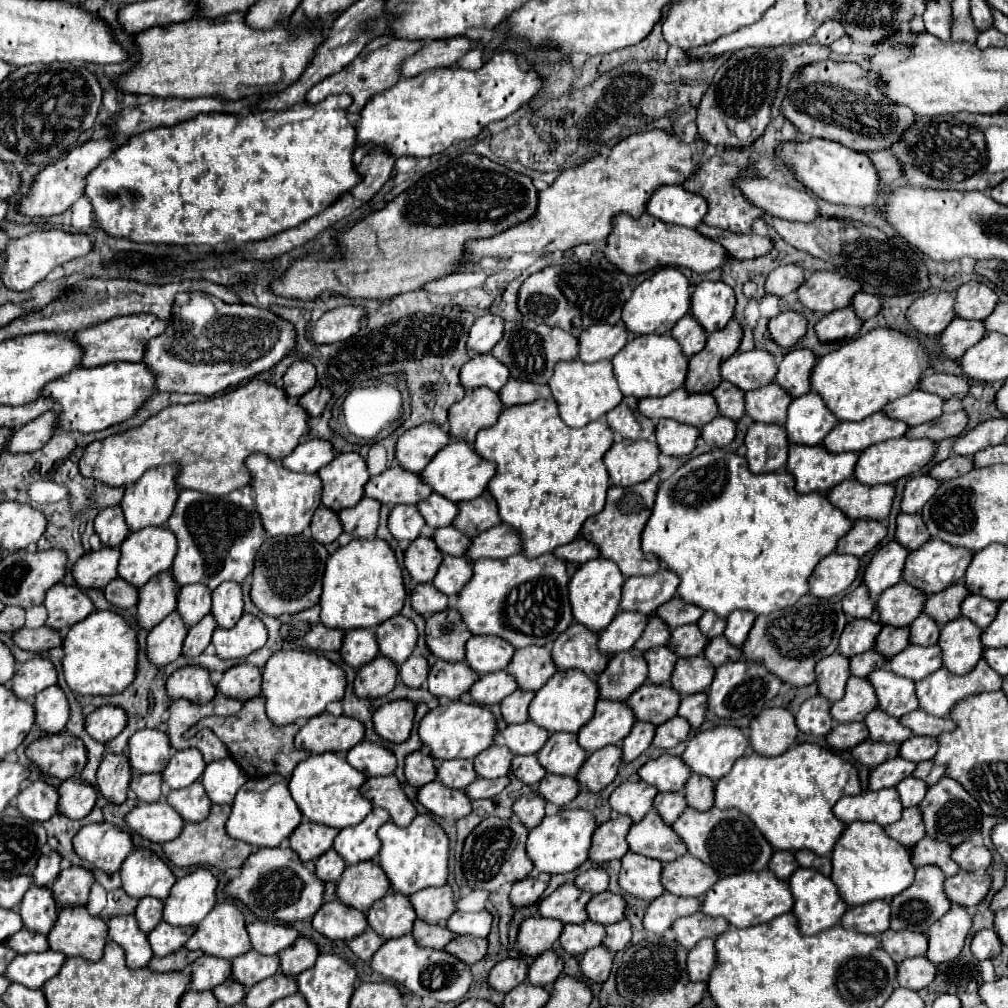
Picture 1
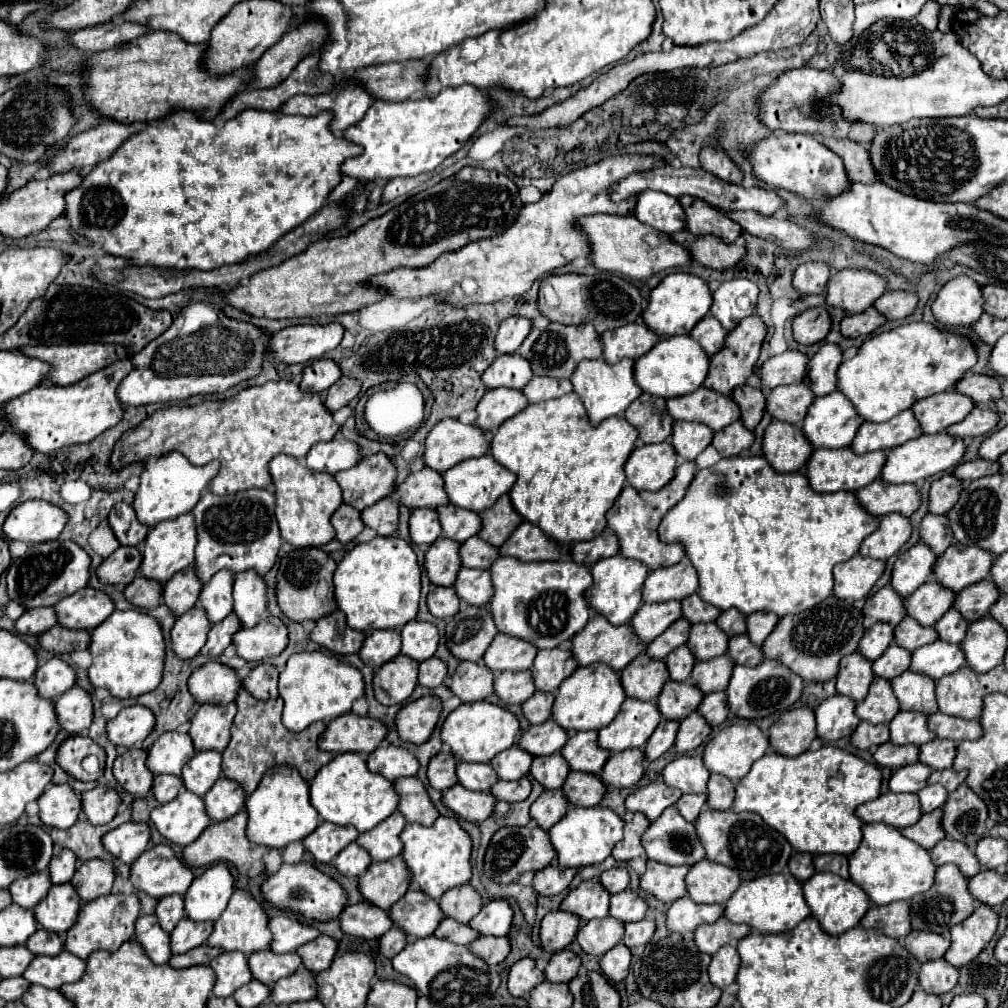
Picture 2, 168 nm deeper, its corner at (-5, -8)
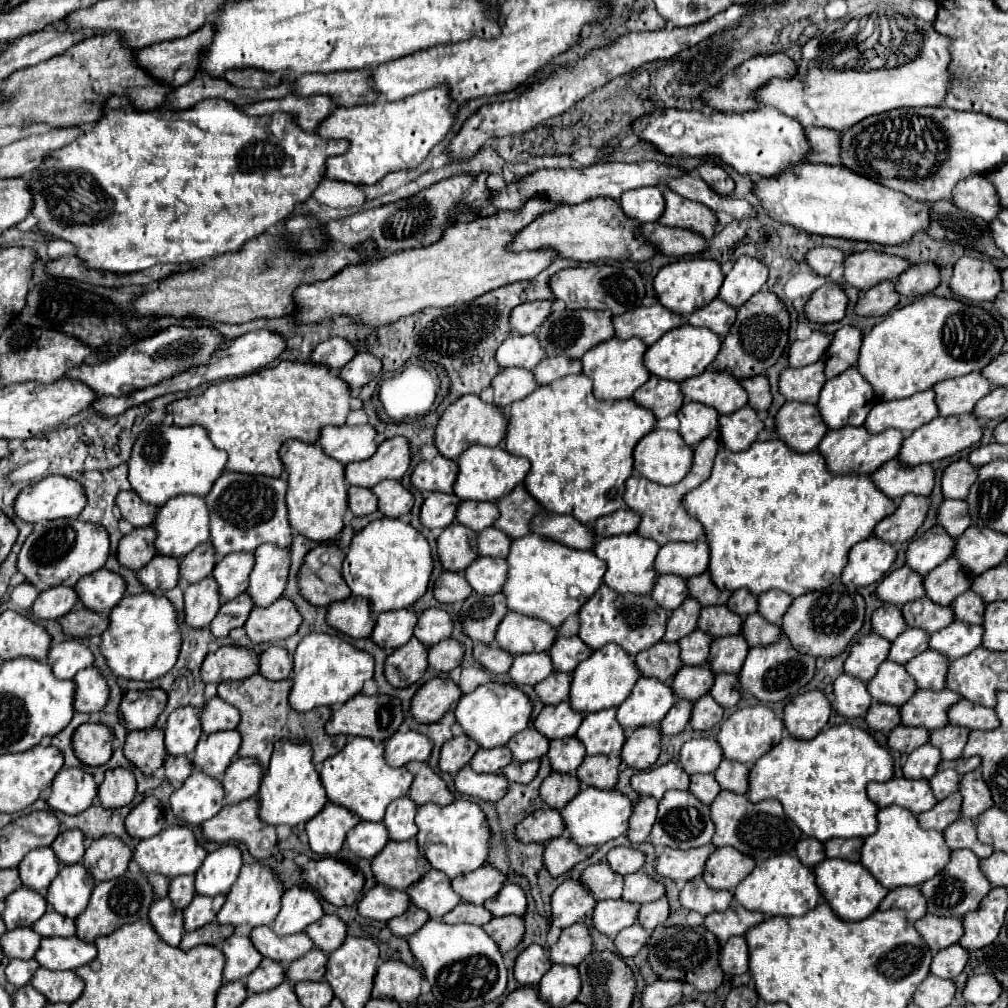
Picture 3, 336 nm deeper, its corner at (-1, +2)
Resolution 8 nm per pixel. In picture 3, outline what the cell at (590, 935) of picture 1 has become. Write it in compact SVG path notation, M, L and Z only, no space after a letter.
M622 899L616 901L598 901L592 915L590 915L590 923L596 931L608 935L614 939L614 935L618 931L622 931L624 927L630 927L636 923L636 913L638 913L636 903L626 903Z

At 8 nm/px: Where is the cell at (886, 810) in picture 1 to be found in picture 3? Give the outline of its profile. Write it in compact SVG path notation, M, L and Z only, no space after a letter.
M890 779L884 783L870 783L868 785L868 799L882 807L898 805L908 811L922 813L934 807L934 795L930 791L928 781L912 781L912 779Z

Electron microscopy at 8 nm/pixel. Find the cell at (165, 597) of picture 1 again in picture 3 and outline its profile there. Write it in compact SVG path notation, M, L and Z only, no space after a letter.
M202 543L198 545L194 551L190 551L190 555L180 559L180 581L192 585L192 583L200 583L202 579L206 579L212 569L214 569L214 551L210 547L210 543Z

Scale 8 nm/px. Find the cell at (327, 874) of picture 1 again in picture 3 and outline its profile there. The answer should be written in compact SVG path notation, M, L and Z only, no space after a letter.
M360 821L346 837L348 849L362 859L372 859L374 855L378 855L386 843L386 827L370 821Z

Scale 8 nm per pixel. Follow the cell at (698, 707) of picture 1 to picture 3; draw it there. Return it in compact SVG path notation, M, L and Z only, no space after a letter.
M722 673L714 679L714 685L710 689L710 695L722 705L722 707L734 707L740 701L738 689L734 687L734 679L736 675L730 673Z

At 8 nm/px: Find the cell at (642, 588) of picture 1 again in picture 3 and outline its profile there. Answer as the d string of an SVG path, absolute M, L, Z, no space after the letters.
M698 539L694 543L668 543L662 547L654 561L654 571L658 575L678 575L690 579L706 571L708 551L706 541Z

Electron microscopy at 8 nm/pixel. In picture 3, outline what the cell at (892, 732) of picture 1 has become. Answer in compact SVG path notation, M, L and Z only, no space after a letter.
M942 689L942 691L916 691L900 707L902 725L924 727L928 731L940 729L940 727L948 725L946 711L958 699L960 697L954 695L950 689Z

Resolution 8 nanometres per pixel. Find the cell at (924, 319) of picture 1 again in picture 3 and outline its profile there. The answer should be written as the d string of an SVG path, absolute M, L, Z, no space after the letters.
M962 257L954 265L954 273L948 287L956 295L956 299L966 303L992 301L1002 291L1000 271L990 261Z

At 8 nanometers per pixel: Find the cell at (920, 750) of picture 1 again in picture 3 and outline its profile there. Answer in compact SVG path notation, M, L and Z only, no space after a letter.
M946 725L930 733L930 743L942 751L942 759L958 759L968 739L970 729L958 725Z

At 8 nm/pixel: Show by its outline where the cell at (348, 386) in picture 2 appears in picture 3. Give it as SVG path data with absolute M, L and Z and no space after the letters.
M356 353L356 357L342 367L340 379L350 389L360 389L370 379L374 379L378 373L380 373L380 363L378 363L378 359L374 359L374 355L370 355L370 353Z

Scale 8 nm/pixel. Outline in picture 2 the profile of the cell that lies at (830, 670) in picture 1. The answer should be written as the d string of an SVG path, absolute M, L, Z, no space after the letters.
M850 653L840 661L840 673L836 677L836 689L842 695L852 697L856 703L868 695L868 687L874 679L872 661L860 657L860 653Z

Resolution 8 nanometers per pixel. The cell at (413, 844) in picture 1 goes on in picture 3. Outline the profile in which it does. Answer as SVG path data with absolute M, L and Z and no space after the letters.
M458 799L446 807L434 803L422 805L416 813L416 825L418 825L416 841L420 853L428 859L432 869L442 871L448 879L470 873L484 865L488 855L490 829L484 821L484 813L476 803L468 799Z

